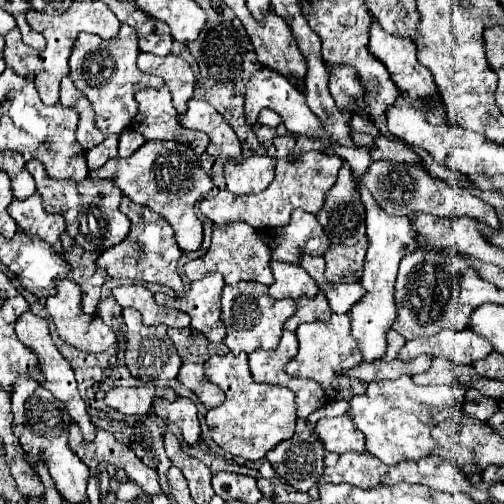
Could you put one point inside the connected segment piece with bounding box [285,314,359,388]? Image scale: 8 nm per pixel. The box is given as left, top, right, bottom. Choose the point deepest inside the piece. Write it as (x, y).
(320, 343)

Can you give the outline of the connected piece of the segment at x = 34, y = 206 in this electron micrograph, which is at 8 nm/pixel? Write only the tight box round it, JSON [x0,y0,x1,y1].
[9,194,65,256]

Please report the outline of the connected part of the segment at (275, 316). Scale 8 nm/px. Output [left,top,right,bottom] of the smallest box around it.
[221,282,295,354]

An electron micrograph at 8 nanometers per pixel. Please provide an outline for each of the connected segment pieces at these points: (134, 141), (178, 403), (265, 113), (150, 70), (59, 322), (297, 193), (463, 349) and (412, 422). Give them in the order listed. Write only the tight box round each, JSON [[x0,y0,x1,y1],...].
[[119,128,145,158],[153,398,201,444],[257,109,281,128],[137,54,195,114],[45,280,117,352],[201,136,343,230],[397,328,491,364],[347,376,465,466]]

